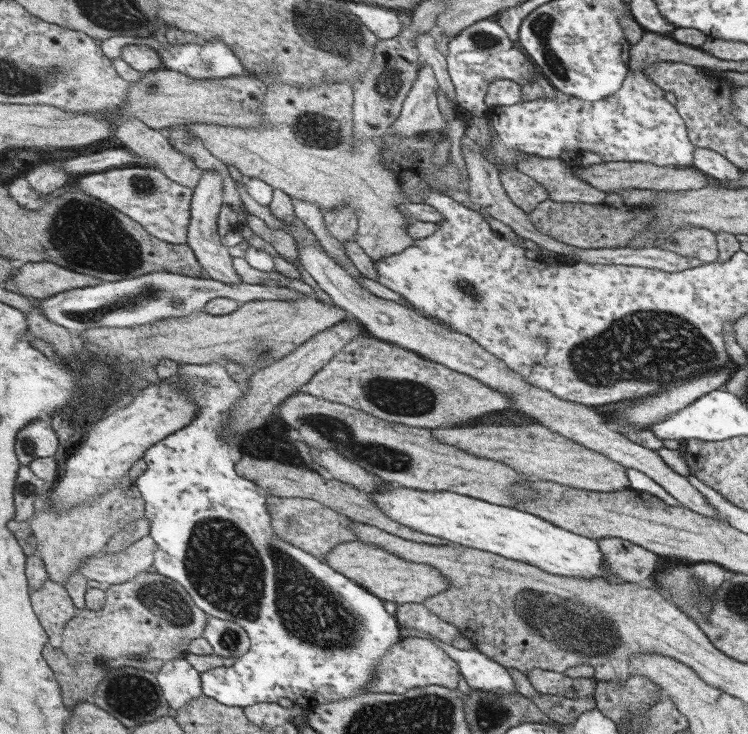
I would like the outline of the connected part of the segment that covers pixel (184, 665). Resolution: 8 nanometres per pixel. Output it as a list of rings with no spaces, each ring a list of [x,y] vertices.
[[[187,658],[167,660],[155,674],[173,710],[187,706],[191,700],[205,694],[201,672]]]

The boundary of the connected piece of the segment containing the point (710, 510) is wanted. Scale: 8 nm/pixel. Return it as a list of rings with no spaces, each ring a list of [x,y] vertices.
[[[295,216],[281,218],[279,222],[281,222],[279,230],[283,230],[285,234],[289,234],[295,240],[295,244],[297,244],[297,260],[303,266],[303,270],[333,300],[333,304],[343,308],[353,320],[357,320],[363,326],[363,330],[367,330],[367,334],[371,338],[377,338],[381,342],[393,344],[393,346],[403,348],[403,350],[411,350],[413,354],[421,354],[421,358],[427,358],[429,362],[443,364],[443,366],[447,366],[451,370],[467,374],[469,378],[485,384],[487,388],[493,388],[493,390],[509,396],[513,400],[513,408],[521,410],[525,416],[531,416],[533,420],[537,420],[537,424],[547,426],[547,428],[559,432],[561,436],[571,438],[573,442],[577,442],[577,444],[581,444],[581,446],[585,446],[585,448],[589,448],[589,450],[593,450],[597,454],[603,454],[607,460],[613,460],[615,464],[619,464],[623,468],[633,468],[633,470],[643,472],[655,484],[659,484],[669,496],[673,496],[683,508],[687,508],[687,510],[691,510],[695,514],[719,520],[723,524],[729,524],[727,520],[719,518],[717,510],[709,504],[709,500],[685,476],[681,476],[681,474],[673,472],[671,468],[667,468],[663,464],[663,460],[657,456],[657,452],[647,450],[647,448],[631,442],[627,436],[615,432],[611,428],[611,424],[607,424],[607,420],[603,416],[595,414],[589,406],[567,402],[567,400],[559,400],[551,392],[537,390],[537,388],[529,386],[515,372],[511,372],[503,362],[499,362],[497,358],[487,354],[481,346],[477,346],[473,342],[473,338],[469,338],[465,334],[441,330],[437,324],[421,318],[413,310],[409,310],[409,308],[405,308],[405,306],[401,306],[397,302],[383,300],[383,298],[377,298],[377,296],[369,294],[369,290],[365,290],[357,280],[353,280],[333,258],[329,258],[327,254],[323,254],[319,250],[319,244],[315,244],[315,234],[303,222],[297,222]]]

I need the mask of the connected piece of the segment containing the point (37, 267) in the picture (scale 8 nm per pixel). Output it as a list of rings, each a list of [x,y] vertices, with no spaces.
[[[27,262],[25,266],[19,268],[15,278],[7,280],[3,286],[25,298],[47,300],[51,296],[75,290],[75,288],[87,288],[87,286],[99,286],[99,284],[103,284],[101,278],[79,274],[75,270],[69,270],[53,262]]]

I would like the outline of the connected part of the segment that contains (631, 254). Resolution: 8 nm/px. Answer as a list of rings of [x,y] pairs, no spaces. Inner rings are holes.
[[[467,136],[461,138],[461,152],[463,152],[463,158],[465,158],[465,168],[467,168],[467,178],[469,178],[469,180],[467,180],[469,186],[467,186],[467,190],[465,190],[465,194],[467,194],[467,198],[469,198],[469,202],[471,202],[469,210],[489,214],[491,218],[495,218],[495,220],[507,224],[517,236],[523,236],[525,240],[535,242],[535,244],[537,244],[539,248],[543,248],[543,250],[557,252],[557,254],[561,254],[561,256],[569,256],[569,258],[575,260],[575,264],[617,264],[617,266],[637,266],[637,268],[653,268],[653,270],[661,270],[661,272],[669,272],[669,274],[673,274],[673,272],[683,272],[683,270],[689,270],[689,268],[695,268],[695,266],[701,266],[701,264],[703,264],[703,262],[697,260],[697,258],[683,258],[683,256],[679,256],[679,254],[675,254],[675,252],[665,252],[665,250],[661,250],[661,248],[657,248],[657,246],[647,246],[647,248],[645,248],[645,246],[641,246],[641,248],[621,246],[621,248],[617,248],[617,250],[615,250],[615,248],[593,248],[593,250],[583,250],[583,248],[573,248],[573,246],[555,242],[555,240],[551,240],[549,236],[539,234],[539,232],[531,226],[531,222],[527,220],[527,214],[525,214],[521,208],[517,208],[517,206],[507,198],[505,188],[501,186],[497,168],[495,168],[493,164],[487,164],[485,158],[481,158],[479,146],[477,146],[473,140],[469,140]]]

